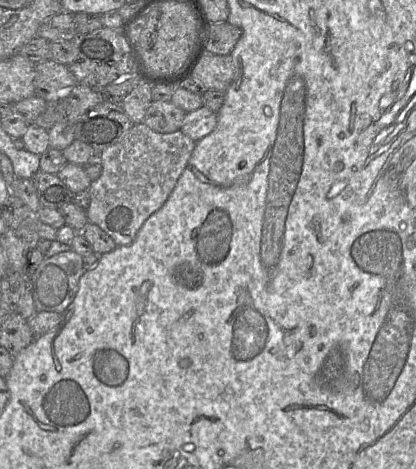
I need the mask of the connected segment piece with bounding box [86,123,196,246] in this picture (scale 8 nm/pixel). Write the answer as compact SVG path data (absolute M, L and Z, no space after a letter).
M145 123L133 124L117 143L100 153L102 173L88 188L88 222L99 226L117 246L131 244L147 218L160 209L172 193L195 143L181 130L159 133Z

